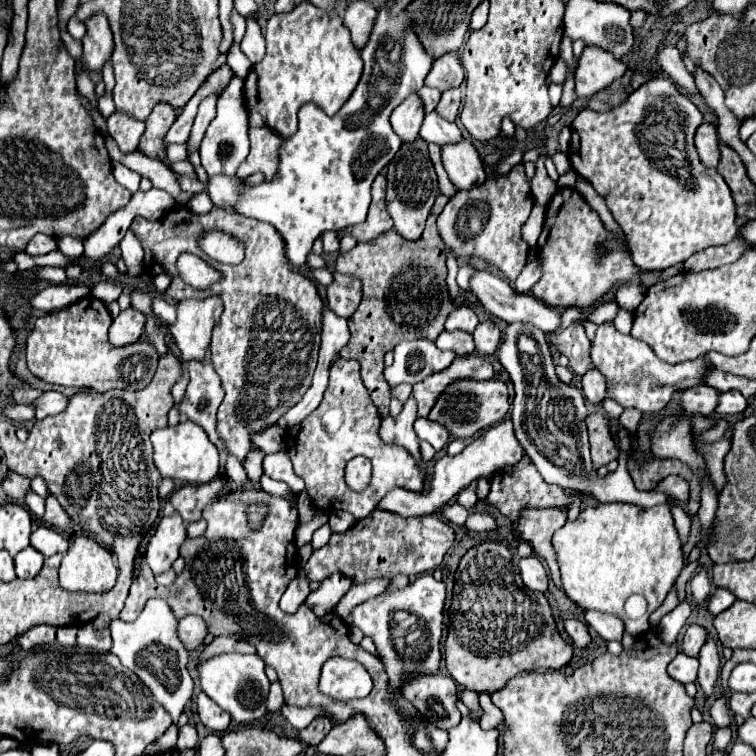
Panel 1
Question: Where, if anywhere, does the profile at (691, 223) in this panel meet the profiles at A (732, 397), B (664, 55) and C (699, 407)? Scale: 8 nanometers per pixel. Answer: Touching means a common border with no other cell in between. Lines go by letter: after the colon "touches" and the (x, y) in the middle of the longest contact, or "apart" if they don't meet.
A: apart
B: touches (681, 89)
C: apart

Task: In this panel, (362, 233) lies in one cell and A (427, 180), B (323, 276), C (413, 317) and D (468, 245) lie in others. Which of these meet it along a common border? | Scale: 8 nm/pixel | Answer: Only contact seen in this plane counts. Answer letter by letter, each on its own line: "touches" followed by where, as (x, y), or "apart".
A: touches (385, 202)
B: apart
C: touches (375, 237)
D: apart

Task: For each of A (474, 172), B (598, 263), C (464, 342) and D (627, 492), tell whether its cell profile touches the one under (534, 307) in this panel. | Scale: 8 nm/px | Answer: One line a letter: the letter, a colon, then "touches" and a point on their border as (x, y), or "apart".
A: apart
B: touches (545, 302)
C: apart
D: touches (524, 322)

